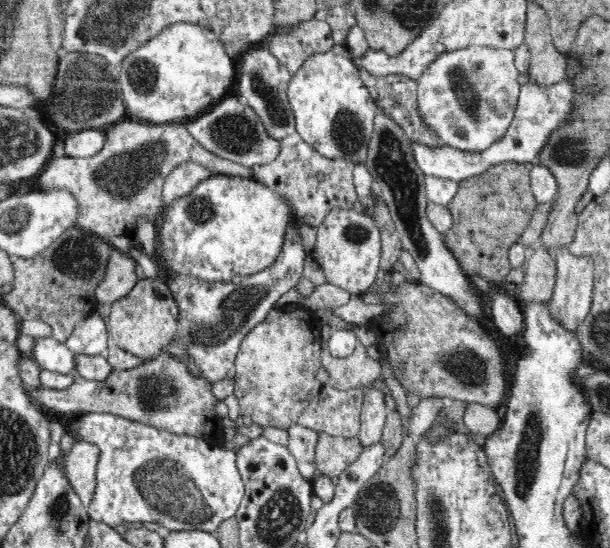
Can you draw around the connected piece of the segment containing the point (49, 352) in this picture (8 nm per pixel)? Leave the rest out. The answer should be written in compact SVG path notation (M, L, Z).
M53 335L36 338L33 345L30 357L40 368L65 375L73 374L75 376L77 374L76 362L74 362L76 354Z

